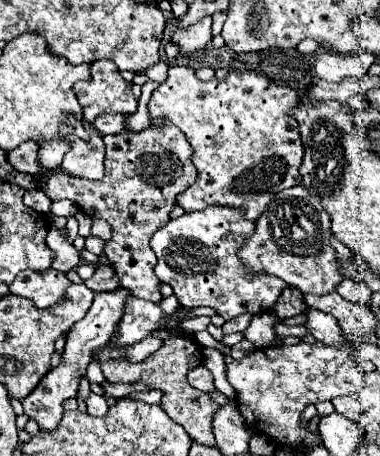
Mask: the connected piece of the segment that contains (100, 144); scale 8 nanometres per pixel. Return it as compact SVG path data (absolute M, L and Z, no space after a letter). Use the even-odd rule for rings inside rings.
M84 122L90 132L90 140L84 142L80 138L70 138L72 148L66 152L62 162L62 172L88 178L88 180L100 180L104 176L104 140L92 128L92 124Z

